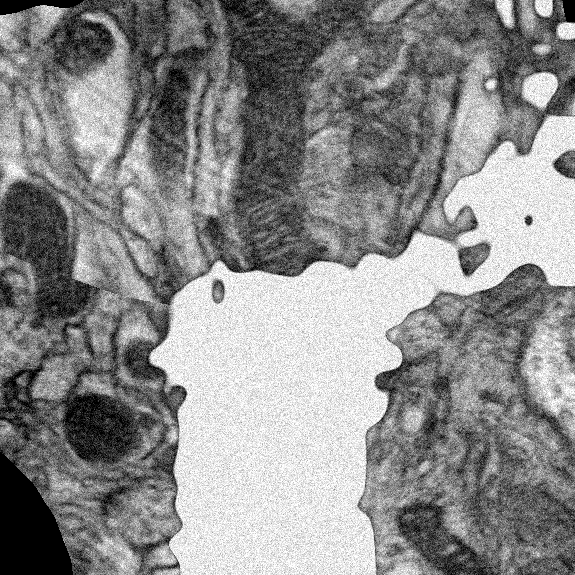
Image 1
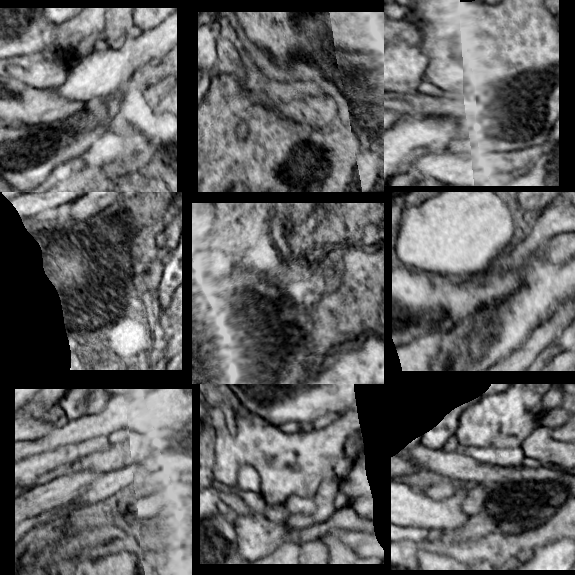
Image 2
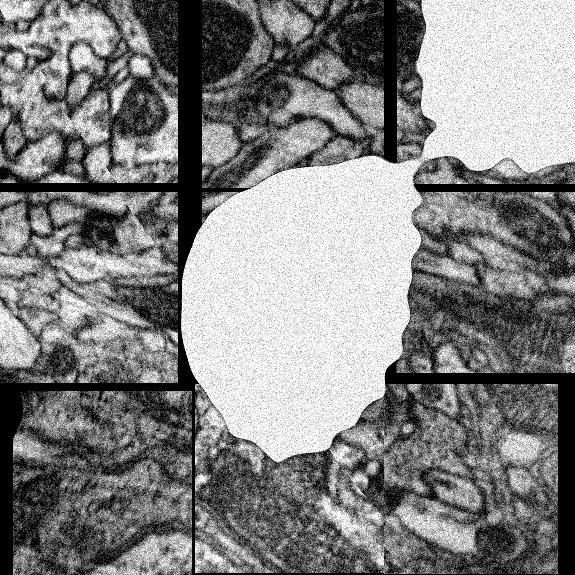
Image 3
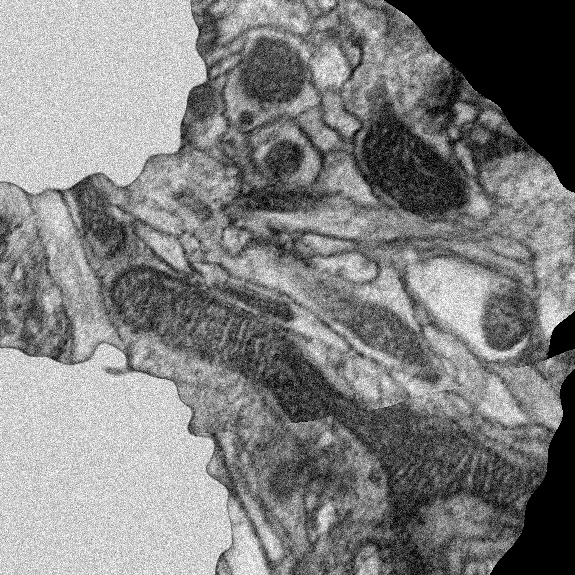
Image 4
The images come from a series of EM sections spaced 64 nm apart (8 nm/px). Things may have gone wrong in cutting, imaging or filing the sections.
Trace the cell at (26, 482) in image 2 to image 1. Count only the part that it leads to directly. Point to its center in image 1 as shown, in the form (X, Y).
(162, 153)

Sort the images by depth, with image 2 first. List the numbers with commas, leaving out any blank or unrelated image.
2, 3, 1, 4

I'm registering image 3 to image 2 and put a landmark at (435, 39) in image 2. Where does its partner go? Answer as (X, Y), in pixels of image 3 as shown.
(256, 9)

